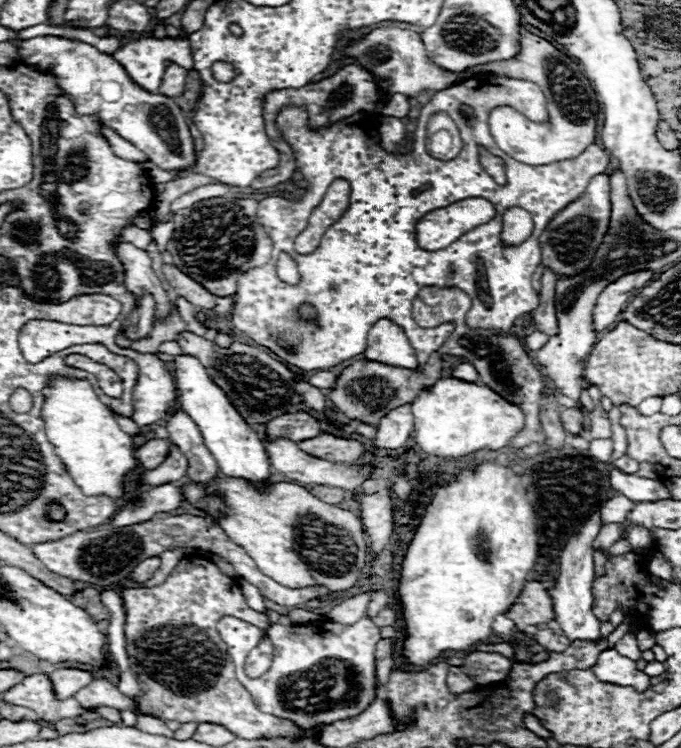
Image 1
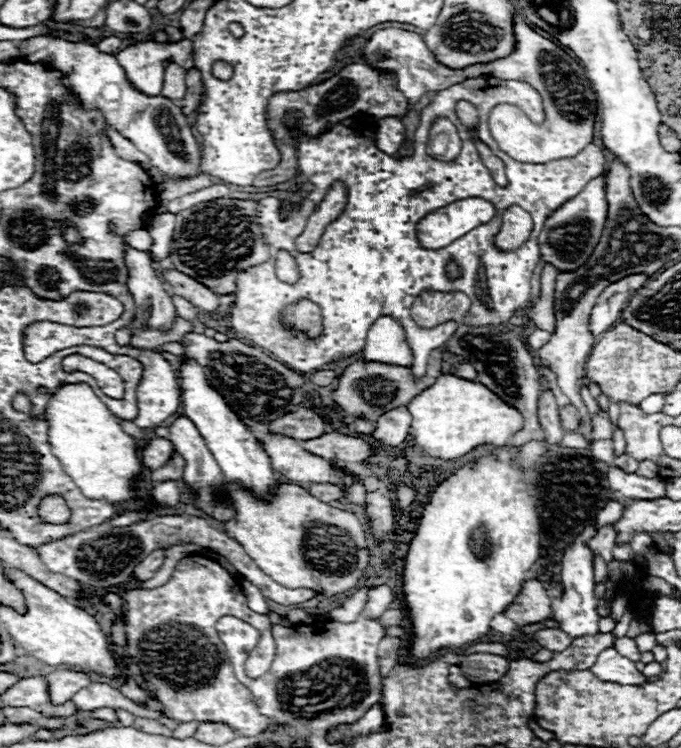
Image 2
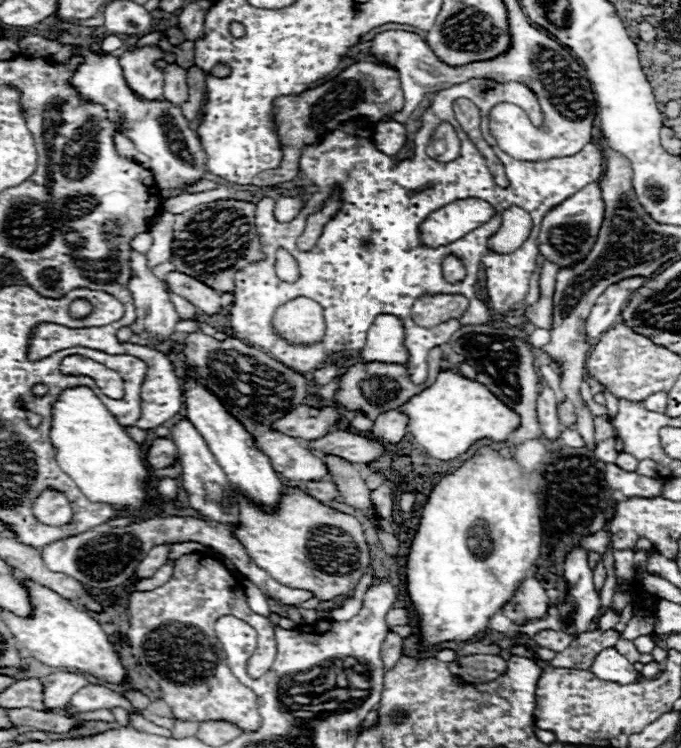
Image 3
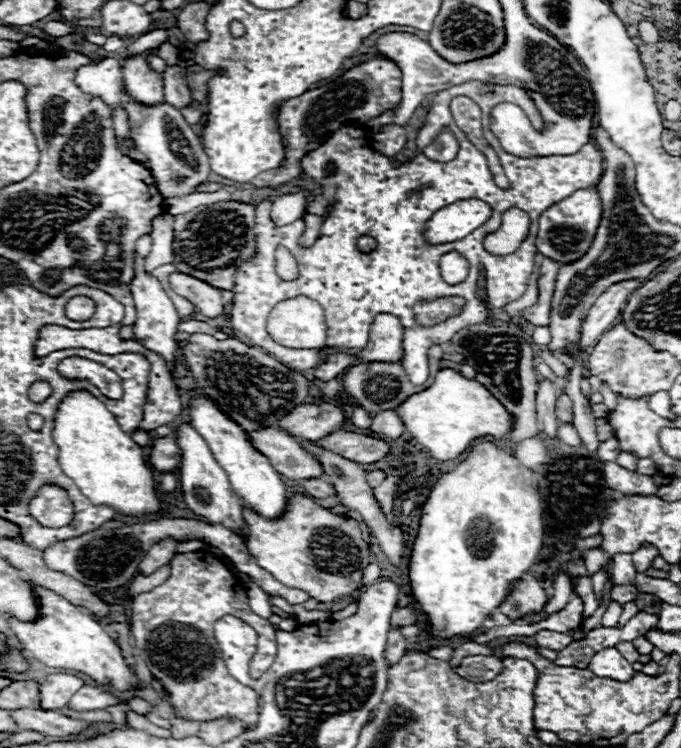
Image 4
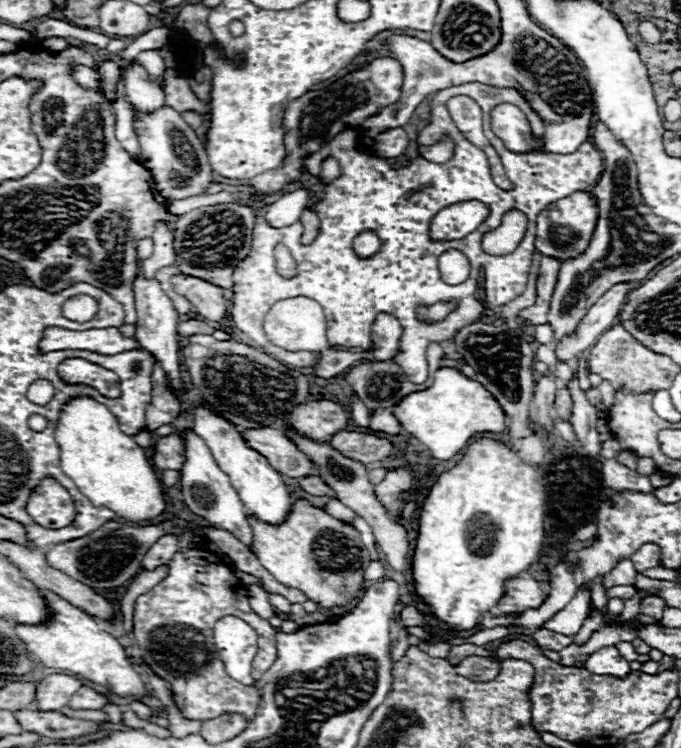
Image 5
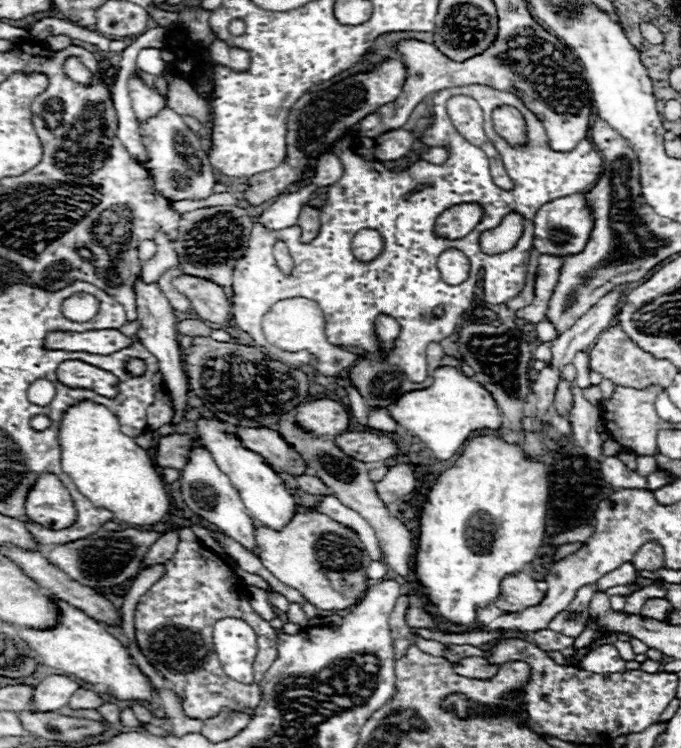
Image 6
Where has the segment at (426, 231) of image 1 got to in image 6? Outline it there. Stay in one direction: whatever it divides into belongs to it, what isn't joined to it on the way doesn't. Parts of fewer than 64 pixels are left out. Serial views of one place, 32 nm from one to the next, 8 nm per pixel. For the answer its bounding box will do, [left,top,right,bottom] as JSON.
[434,202,484,240]

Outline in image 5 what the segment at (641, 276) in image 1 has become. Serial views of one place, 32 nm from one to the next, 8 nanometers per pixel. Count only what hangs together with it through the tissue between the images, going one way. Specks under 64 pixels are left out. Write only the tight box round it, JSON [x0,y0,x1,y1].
[554,282,636,362]

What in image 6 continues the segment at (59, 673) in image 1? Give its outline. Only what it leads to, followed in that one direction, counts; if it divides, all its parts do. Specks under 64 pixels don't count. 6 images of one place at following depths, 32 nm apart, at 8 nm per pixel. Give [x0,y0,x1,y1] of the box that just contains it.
[34,674,80,712]

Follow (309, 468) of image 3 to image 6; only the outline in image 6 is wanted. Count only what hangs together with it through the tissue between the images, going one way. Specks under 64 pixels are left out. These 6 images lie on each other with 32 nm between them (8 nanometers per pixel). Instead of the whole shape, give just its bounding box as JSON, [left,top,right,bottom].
[234,428,308,476]

